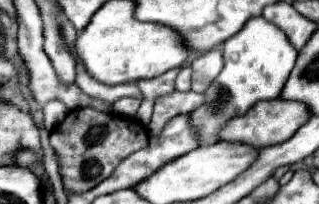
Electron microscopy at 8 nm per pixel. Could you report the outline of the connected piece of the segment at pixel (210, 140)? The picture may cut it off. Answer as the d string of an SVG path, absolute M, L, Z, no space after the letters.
M262 16L250 18L250 22L234 34L222 46L224 68L214 78L214 84L206 88L204 102L198 110L190 112L190 124L196 130L200 146L216 144L220 140L220 128L236 116L242 116L260 100L278 98L296 62L296 50L288 44L280 28L266 22Z

